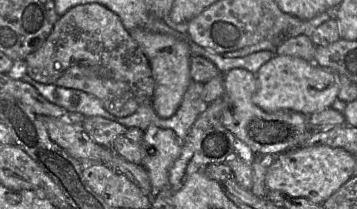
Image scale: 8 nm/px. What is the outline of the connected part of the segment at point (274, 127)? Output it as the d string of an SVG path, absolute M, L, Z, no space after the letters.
M234 68L222 74L222 81L224 86L222 99L227 102L227 107L222 112L221 122L256 156L273 158L301 146L308 137L310 132L307 126L308 115L287 109L268 113L253 102L252 97L258 88L255 73L245 71L243 68Z

